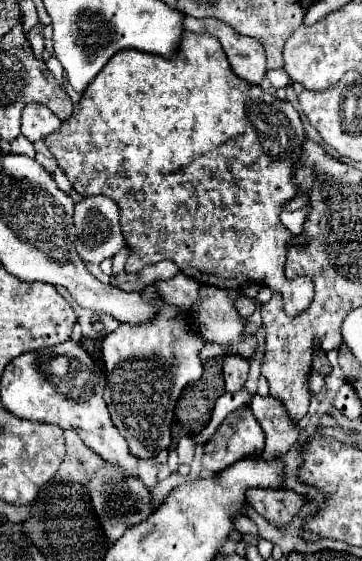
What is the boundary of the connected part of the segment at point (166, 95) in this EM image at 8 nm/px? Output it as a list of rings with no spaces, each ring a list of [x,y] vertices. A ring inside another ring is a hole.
[[[184,31],[176,57],[160,57],[150,55],[136,49],[122,49],[116,53],[108,65],[96,75],[96,79],[88,85],[86,93],[82,95],[80,105],[74,109],[74,113],[62,123],[62,127],[48,135],[46,147],[56,157],[58,165],[70,179],[72,187],[80,195],[110,195],[120,205],[120,223],[122,233],[130,247],[130,257],[126,261],[126,273],[134,273],[146,265],[154,265],[158,261],[174,261],[182,273],[188,277],[216,287],[228,287],[228,289],[240,289],[246,281],[254,281],[258,285],[266,285],[272,291],[286,293],[290,287],[290,281],[284,275],[284,261],[286,261],[286,247],[290,241],[294,241],[294,235],[280,223],[280,207],[296,197],[296,187],[290,181],[292,175],[292,163],[296,161],[302,143],[304,143],[304,127],[296,113],[296,109],[288,101],[280,101],[270,93],[264,93],[258,85],[250,85],[236,77],[228,65],[226,53],[222,51],[220,41],[216,41],[214,35],[196,35],[192,31]]]

